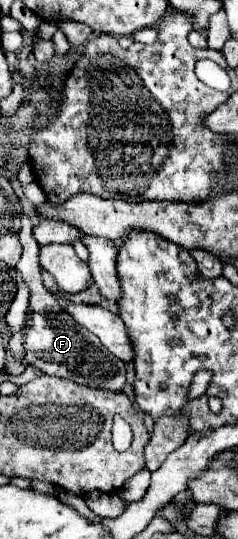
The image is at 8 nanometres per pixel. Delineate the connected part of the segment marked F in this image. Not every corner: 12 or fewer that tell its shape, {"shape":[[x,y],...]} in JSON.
{"shape":[[22,216],[16,270],[30,286],[26,360],[42,374],[120,392],[124,362],[62,310]]}

